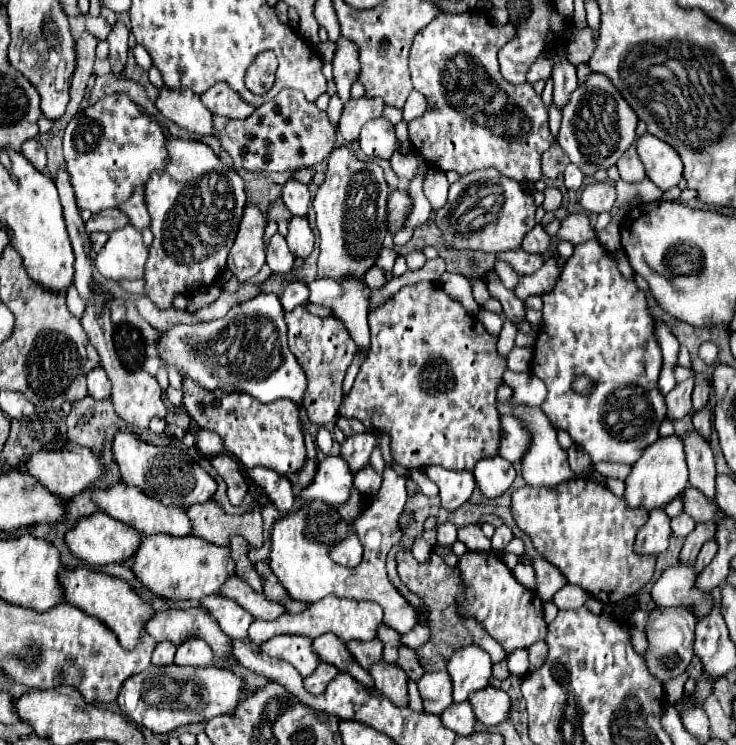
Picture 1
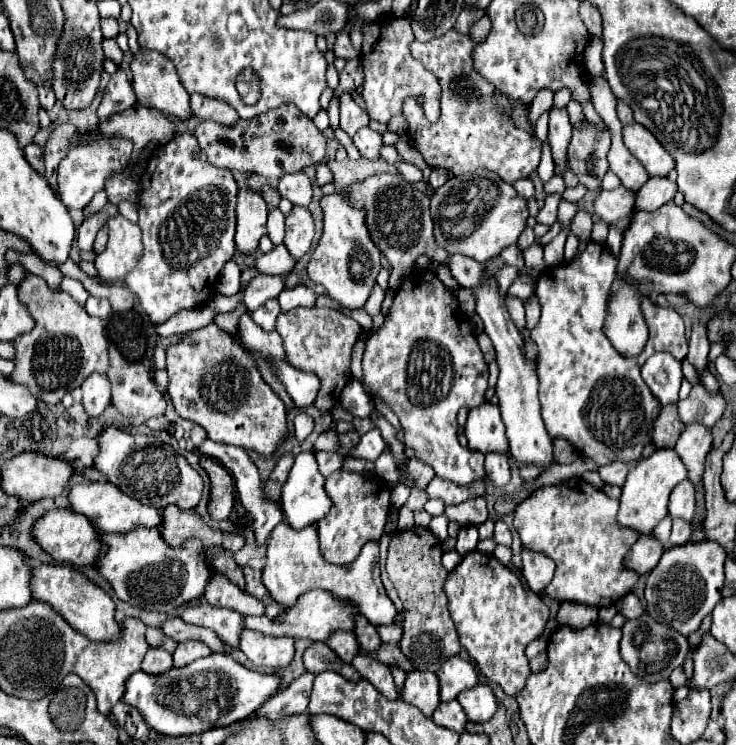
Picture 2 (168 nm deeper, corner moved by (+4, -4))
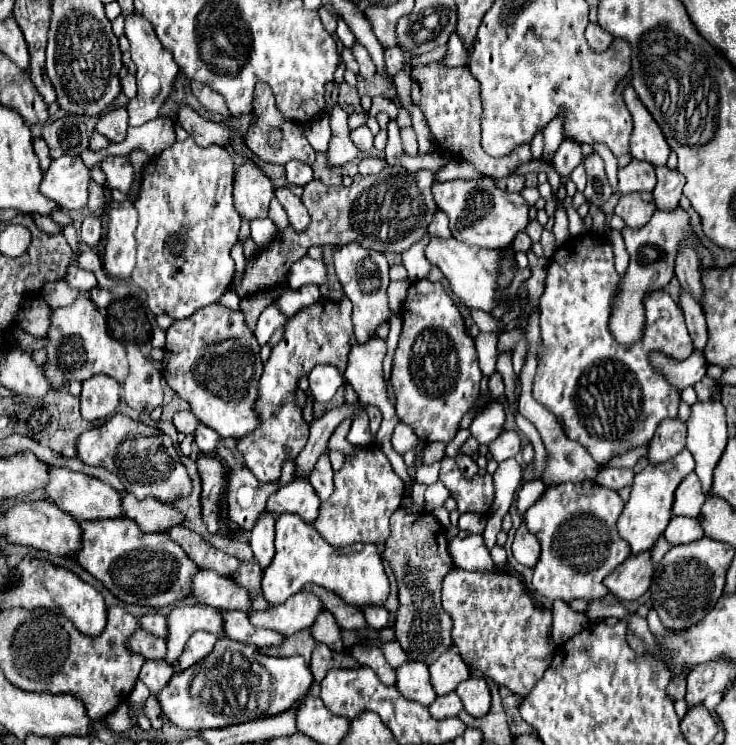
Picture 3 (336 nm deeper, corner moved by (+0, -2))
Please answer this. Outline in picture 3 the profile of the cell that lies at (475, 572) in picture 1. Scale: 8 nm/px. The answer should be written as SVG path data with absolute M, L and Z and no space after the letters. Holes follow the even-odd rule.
M451 569L443 581L443 609L453 619L451 639L453 645L459 649L463 661L469 667L481 671L485 677L493 679L497 685L505 685L511 693L519 697L527 697L535 683L543 677L549 669L555 647L549 645L549 629L551 629L551 611L539 609L533 605L525 585L507 573L479 573L479 571L465 571L465 569Z

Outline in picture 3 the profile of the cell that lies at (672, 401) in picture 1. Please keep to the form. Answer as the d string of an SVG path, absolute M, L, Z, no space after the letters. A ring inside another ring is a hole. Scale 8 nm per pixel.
M679 419L663 421L659 425L659 431L655 431L655 437L649 443L649 463L661 465L665 461L671 461L681 449L685 447L685 423Z

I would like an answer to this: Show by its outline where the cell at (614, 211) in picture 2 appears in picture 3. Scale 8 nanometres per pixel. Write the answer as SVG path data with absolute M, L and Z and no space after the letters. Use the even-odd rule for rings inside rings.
M627 193L615 207L615 215L619 215L631 229L643 227L651 219L653 211L655 211L655 201L651 193Z

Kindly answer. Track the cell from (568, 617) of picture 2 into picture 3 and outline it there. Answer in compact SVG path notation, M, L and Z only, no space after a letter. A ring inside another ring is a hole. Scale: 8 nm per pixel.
M555 601L553 603L553 627L551 627L551 637L555 645L563 645L577 633L581 633L587 627L587 615L573 611L565 601Z

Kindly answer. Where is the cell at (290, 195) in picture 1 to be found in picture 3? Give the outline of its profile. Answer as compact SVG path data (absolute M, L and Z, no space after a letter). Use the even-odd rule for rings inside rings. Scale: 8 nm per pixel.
M289 161L285 165L287 169L287 185L299 185L299 187L305 187L307 181L313 179L313 171L311 171L311 165L303 163L303 161Z

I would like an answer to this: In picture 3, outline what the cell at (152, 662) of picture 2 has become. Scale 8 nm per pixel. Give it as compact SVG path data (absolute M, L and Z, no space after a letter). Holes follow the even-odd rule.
M145 661L139 679L151 689L153 695L157 695L169 683L171 675L173 675L173 667L167 665L165 661Z

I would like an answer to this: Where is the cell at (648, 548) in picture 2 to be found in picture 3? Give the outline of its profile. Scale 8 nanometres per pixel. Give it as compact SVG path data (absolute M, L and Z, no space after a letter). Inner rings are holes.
M639 553L627 557L627 561L619 565L619 569L615 569L603 579L603 585L619 601L635 601L649 589L651 575L653 575L651 555Z

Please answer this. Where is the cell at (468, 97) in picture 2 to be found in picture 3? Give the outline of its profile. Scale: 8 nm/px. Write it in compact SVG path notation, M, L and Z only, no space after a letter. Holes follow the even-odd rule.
M435 61L431 65L421 65L421 67L413 67L411 69L411 101L415 105L421 107L431 131L433 131L433 137L435 141L439 143L439 151L449 151L453 153L455 157L461 157L469 163L473 163L479 171L483 171L487 177L507 177L513 173L513 169L519 165L519 163L527 163L531 161L531 147L527 149L515 149L515 153L511 153L511 157L501 157L501 159L495 159L491 155L487 155L481 147L481 101L479 101L479 83L475 81L475 77L471 77L469 69L467 67L455 67L455 69L447 69L443 63Z

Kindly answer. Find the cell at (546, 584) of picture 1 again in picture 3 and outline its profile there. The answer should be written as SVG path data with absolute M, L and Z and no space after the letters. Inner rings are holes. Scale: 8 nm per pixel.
M525 523L519 525L511 549L513 549L513 557L515 557L521 565L527 565L527 567L533 567L535 561L539 559L539 553L541 553L539 541L529 533L529 529L527 529Z

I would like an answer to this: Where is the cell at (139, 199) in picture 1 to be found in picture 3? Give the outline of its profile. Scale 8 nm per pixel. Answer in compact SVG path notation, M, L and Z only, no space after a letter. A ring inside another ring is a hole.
M105 157L101 161L103 173L107 171L107 185L111 189L119 189L123 193L129 191L133 179L135 179L135 169L127 157ZM107 159L107 163L105 163Z

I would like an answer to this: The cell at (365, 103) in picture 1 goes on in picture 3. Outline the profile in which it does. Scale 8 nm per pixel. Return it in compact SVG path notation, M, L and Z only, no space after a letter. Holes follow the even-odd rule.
M345 81L339 85L339 105L347 111L347 113L355 113L355 111L363 111L361 103L359 103L359 95L357 95L357 87L347 85Z

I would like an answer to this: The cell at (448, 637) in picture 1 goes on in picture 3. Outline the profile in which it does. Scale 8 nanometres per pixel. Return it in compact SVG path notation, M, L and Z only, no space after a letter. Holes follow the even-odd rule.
M397 509L391 517L391 537L381 553L389 561L399 587L399 609L395 613L395 635L411 661L431 663L451 647L451 619L441 607L441 583L453 569L447 533L427 511L407 513Z

